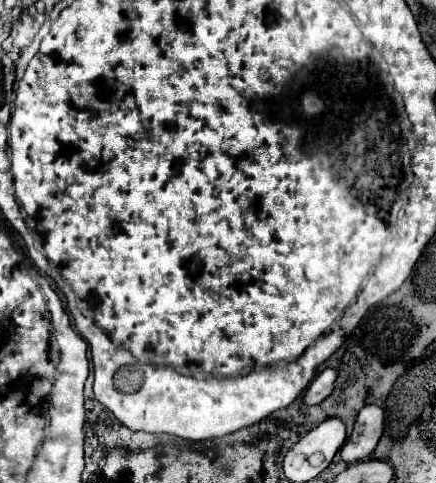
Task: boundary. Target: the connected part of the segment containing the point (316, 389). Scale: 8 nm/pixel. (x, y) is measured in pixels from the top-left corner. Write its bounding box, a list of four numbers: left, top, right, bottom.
[303,369,337,405]

